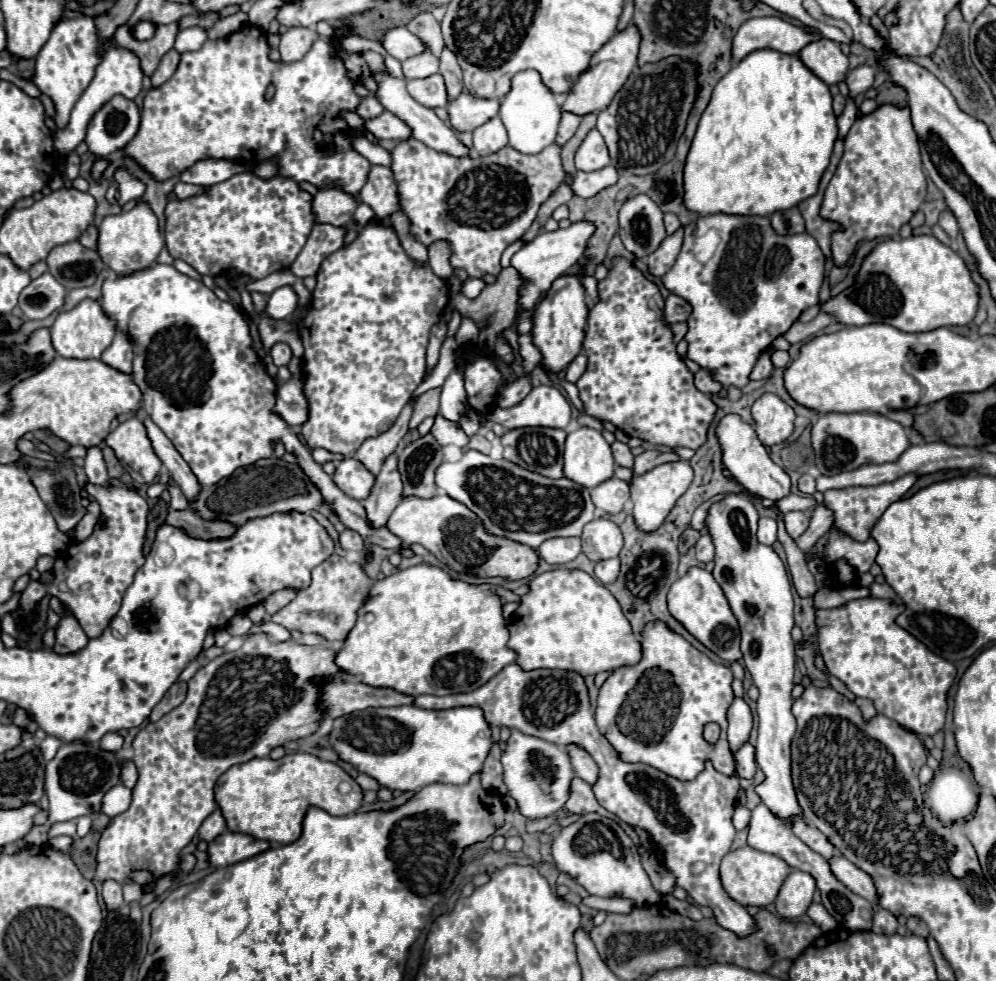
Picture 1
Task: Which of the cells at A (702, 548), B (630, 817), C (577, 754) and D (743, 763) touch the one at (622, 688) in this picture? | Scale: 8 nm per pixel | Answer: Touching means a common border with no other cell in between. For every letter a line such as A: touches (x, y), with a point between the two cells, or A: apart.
A: apart
B: touches (639, 762)
C: apart
D: touches (735, 762)

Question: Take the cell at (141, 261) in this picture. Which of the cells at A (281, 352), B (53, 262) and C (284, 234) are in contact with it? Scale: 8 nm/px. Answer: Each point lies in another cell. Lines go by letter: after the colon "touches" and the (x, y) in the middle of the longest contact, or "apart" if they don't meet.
A: apart
B: touches (101, 258)
C: touches (164, 238)

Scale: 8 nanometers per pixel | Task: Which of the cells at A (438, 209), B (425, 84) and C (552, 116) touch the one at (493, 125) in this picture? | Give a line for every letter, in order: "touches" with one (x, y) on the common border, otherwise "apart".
A: touches (491, 153)
B: apart
C: touches (504, 127)

